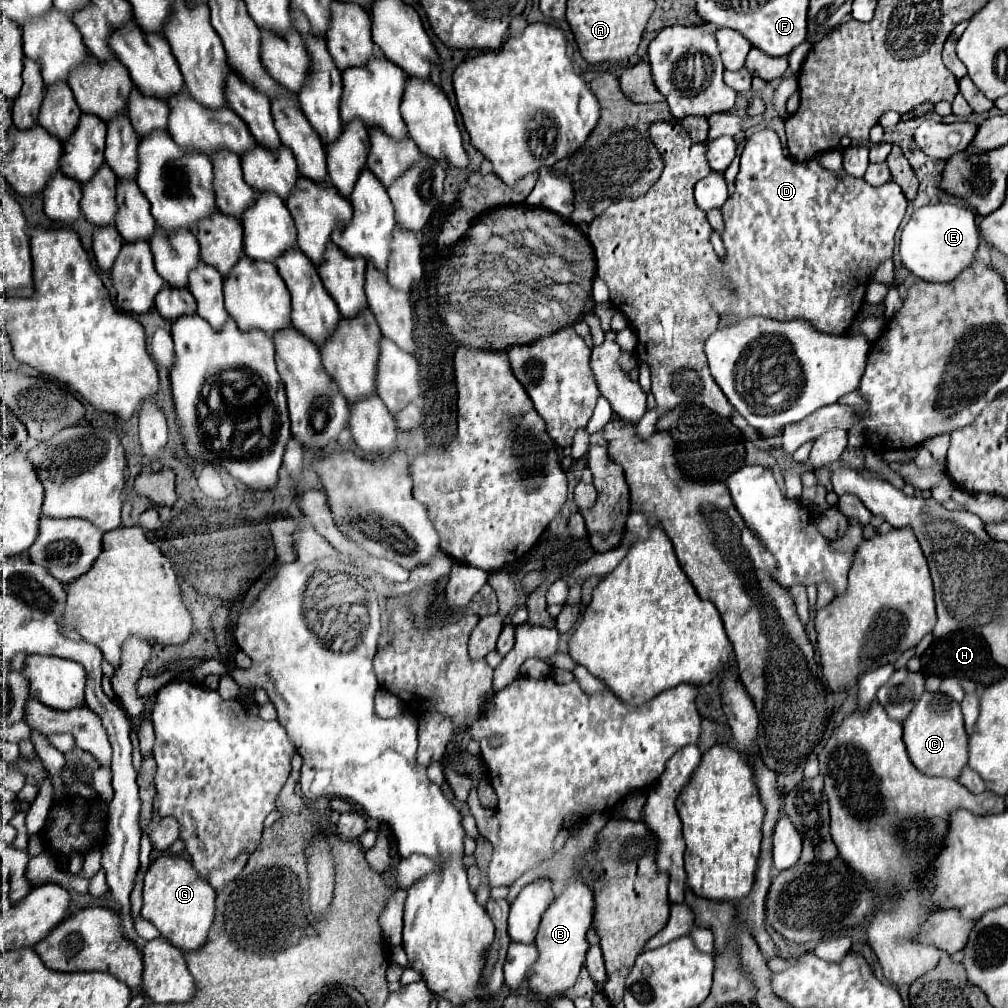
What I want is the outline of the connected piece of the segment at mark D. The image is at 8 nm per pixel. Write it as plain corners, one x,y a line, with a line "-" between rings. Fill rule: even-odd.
764,128
748,138
748,144
746,144
746,148
742,152
742,158
740,158
740,172
738,172
736,182
734,182
734,194
722,206
724,232
720,236
722,236
722,242
724,242
724,248
726,248
726,258
722,260
720,276
712,278
710,284
706,286
706,296
708,296
710,304
712,304
712,308
720,314
720,318
726,320
726,324
740,322
740,320
744,320
748,316
764,316
764,318
772,318
772,320
804,318
804,320
812,322
812,326
818,328
820,332
844,334
850,328
850,324
854,322
856,312
860,310
860,306
864,302
866,286
868,286
868,280
870,280
874,268
878,268
886,258
892,258
894,236
896,236
896,230
898,230
898,226
900,226
900,222
902,222
902,218
906,214
906,206
908,206
908,202
906,202
906,198
902,194
902,188
896,182
890,180
888,184
882,184
880,188
874,188
874,186
866,184
866,180
854,178
854,176
846,174
844,170
840,174
834,174
832,170
822,168
816,158
808,160
808,162
796,162
794,158
788,158
784,154
778,134
774,130
770,130
770,128
-
720,278
726,278
730,284
728,286
720,284
718,282

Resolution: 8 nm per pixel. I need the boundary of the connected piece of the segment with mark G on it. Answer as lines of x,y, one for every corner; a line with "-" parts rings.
162,854
152,862
144,878
142,916
150,920
176,948
192,952
206,942
214,920
214,898
214,888
208,884
208,880
198,878
194,866
186,858
180,854

